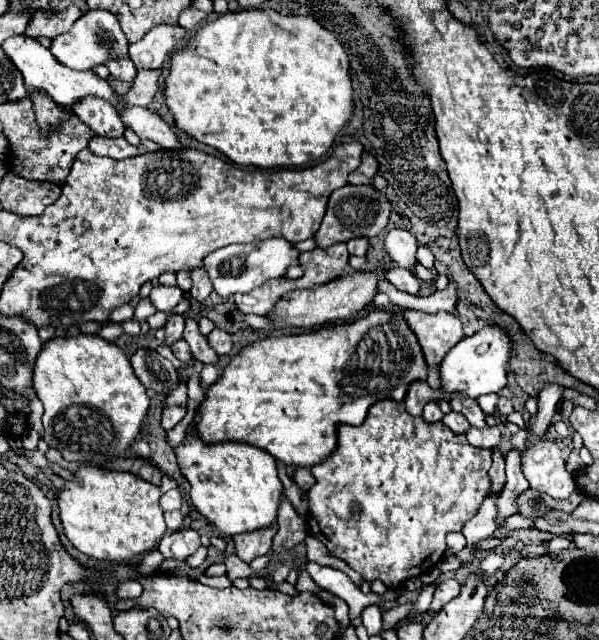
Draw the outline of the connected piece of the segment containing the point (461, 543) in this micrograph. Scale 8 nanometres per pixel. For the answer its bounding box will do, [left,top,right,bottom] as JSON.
[447,533,467,553]

